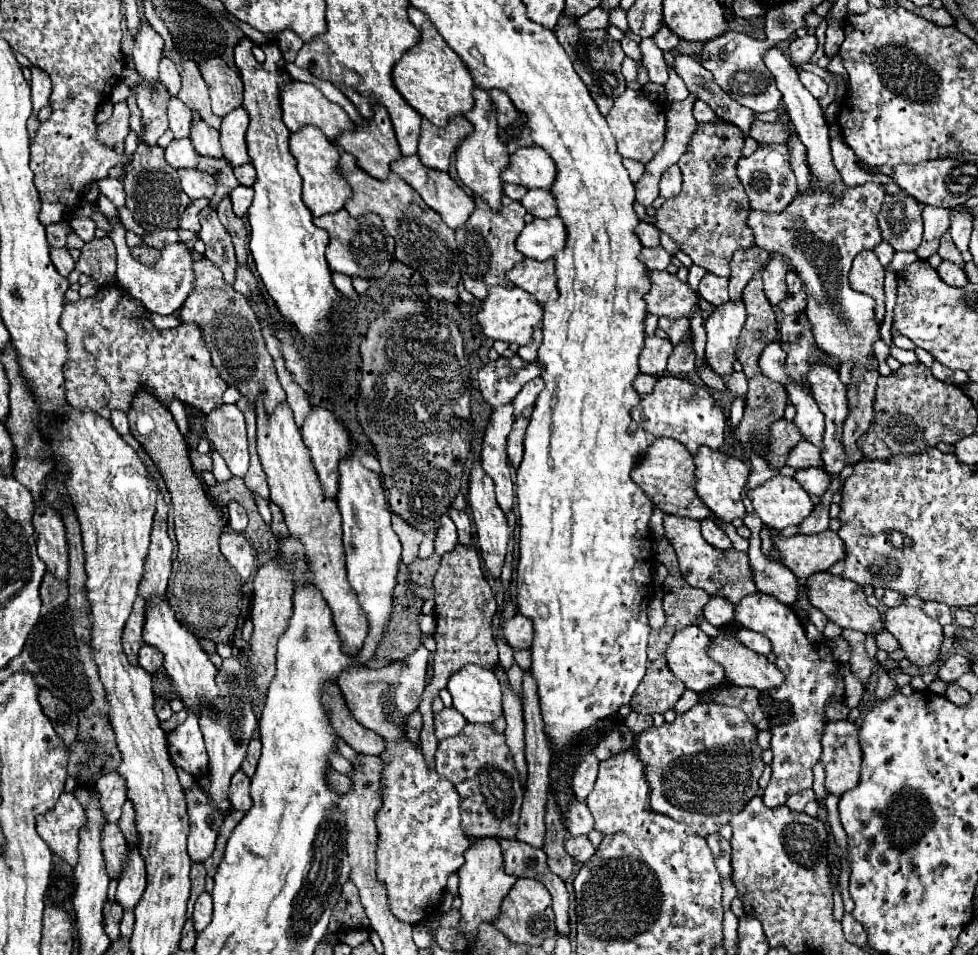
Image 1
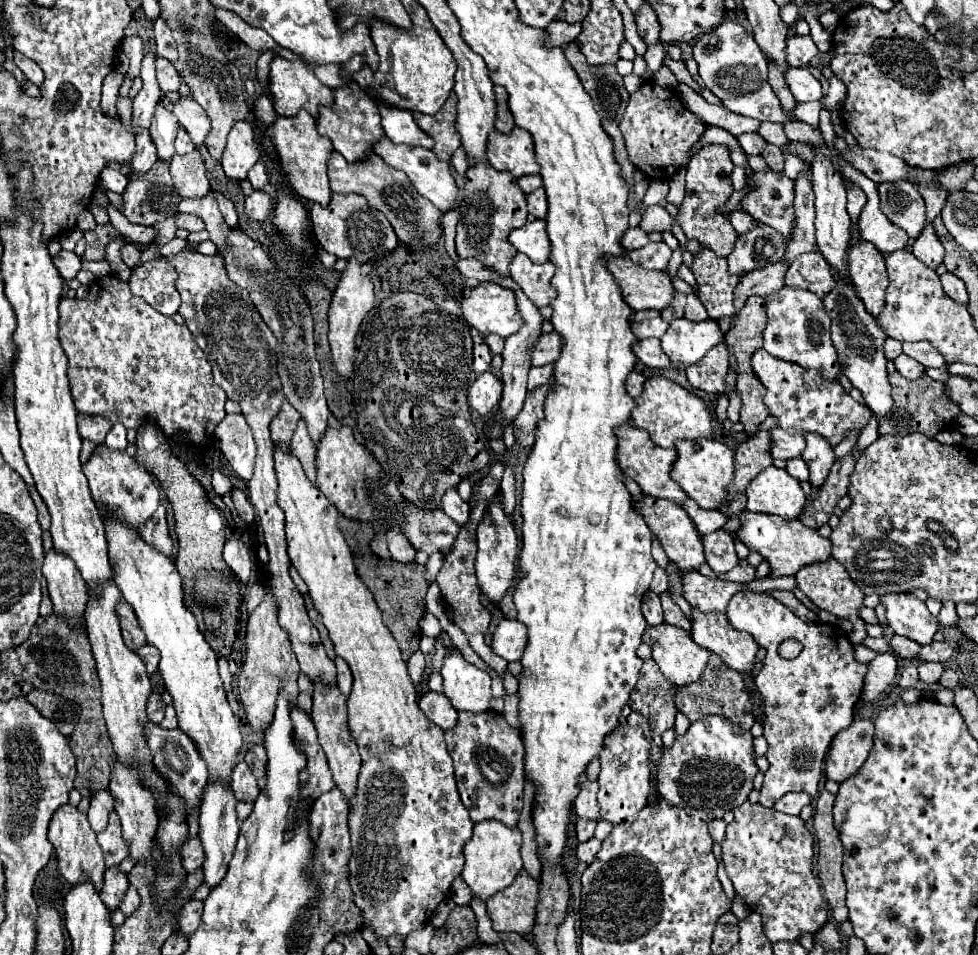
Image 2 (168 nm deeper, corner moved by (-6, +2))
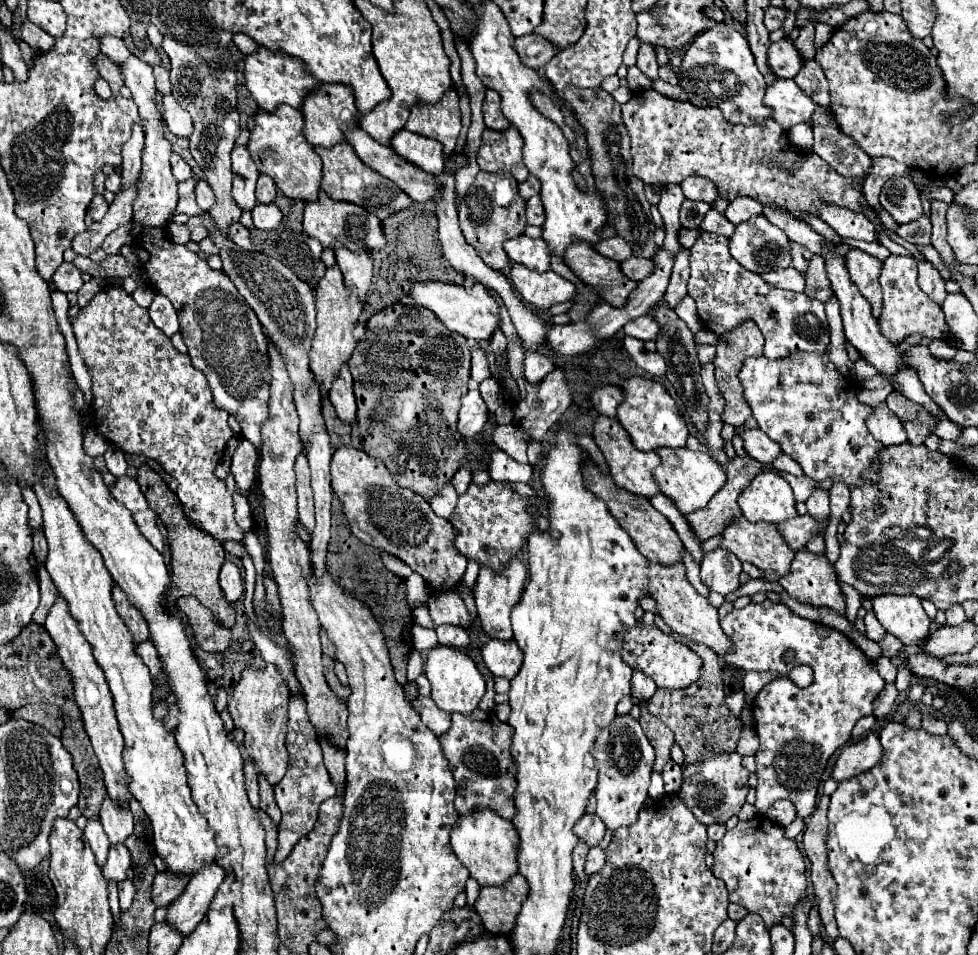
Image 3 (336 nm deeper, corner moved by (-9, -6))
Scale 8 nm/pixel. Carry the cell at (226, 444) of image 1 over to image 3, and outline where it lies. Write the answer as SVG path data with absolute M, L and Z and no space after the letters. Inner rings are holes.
M240 442L236 454L232 456L232 476L236 480L236 488L240 492L248 492L256 484L256 464L258 450L250 442Z

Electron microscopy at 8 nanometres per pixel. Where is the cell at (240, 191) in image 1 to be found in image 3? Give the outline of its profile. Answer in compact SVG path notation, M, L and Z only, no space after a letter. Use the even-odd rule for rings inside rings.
M258 204L252 210L252 220L254 220L254 226L258 230L272 230L280 224L282 212L276 204Z

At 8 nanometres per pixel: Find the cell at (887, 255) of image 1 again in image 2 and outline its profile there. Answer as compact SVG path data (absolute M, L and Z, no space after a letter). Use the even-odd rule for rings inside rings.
M861 172L851 174L849 180L855 180L855 184L859 184L863 188L863 192L867 194L867 204L859 216L859 228L861 228L863 240L875 244L883 254L889 254L893 250L903 250L907 244L905 232L901 232L901 228L889 224L889 220L885 220L883 212L879 210L877 184L873 184L873 180L869 180Z

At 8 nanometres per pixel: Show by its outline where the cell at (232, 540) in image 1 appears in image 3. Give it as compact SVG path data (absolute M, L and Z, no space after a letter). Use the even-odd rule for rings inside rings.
M224 562L220 570L220 588L228 602L236 602L244 594L244 582L240 568L234 562Z

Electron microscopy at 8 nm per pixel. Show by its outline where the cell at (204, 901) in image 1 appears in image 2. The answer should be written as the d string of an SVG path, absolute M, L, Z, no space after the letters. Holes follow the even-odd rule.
M201 900L187 902L183 912L177 916L179 932L183 932L183 934L195 932L199 928L199 924L201 924L201 914L203 914L203 902Z

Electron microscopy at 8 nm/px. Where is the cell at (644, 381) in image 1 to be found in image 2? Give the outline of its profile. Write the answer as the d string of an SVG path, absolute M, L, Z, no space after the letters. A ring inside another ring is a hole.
M631 372L629 374L629 378L627 378L627 392L629 392L629 396L633 396L633 398L637 398L641 392L643 392L643 388L645 388L645 374L641 374L641 372Z

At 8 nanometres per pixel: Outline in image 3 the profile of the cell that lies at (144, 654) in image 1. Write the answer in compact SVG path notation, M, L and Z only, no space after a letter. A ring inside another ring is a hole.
M144 640L142 644L138 644L136 652L142 658L142 662L150 668L150 674L156 676L160 672L160 668L162 668L162 662L160 662L160 656L158 656L158 650L154 648L154 644L150 640Z

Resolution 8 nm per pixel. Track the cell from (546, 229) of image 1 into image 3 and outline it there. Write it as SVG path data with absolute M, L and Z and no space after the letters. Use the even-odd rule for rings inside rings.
M522 234L518 238L506 240L504 250L508 252L510 262L524 264L538 272L550 270L550 252L542 238L528 238L526 234Z

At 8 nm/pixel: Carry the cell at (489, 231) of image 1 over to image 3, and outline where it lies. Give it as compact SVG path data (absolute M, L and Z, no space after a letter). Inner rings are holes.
M478 172L476 182L470 188L470 192L462 198L458 220L462 234L468 244L474 246L474 250L480 254L480 258L496 270L502 270L510 264L502 242L508 238L516 238L526 228L526 200L518 194L518 182L506 174L506 172ZM496 192L502 192L500 196ZM506 192L506 194L504 194Z

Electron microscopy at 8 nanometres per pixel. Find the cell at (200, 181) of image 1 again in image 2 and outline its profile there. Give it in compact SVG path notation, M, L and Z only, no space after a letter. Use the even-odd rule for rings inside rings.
M211 188L211 192L213 192L213 196L215 196L215 200L217 200L219 208L221 208L221 214L223 214L225 222L227 222L231 228L235 228L239 222L237 222L237 212L235 212L235 208L233 208L233 202L231 202L229 198L225 198L221 192L213 190L213 188Z

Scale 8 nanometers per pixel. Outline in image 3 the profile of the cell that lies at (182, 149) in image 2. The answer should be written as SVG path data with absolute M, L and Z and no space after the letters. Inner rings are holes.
M172 154L170 164L172 164L172 174L174 174L176 182L184 182L184 180L188 180L188 178L192 176L192 170L190 170L190 166L182 160L182 156Z

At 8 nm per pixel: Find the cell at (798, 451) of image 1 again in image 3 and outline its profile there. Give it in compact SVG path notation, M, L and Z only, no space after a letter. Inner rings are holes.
M740 426L736 428L736 434L742 438L744 450L748 452L748 456L752 456L754 460L762 462L762 464L772 464L772 460L780 454L780 446L774 440L768 440L768 436L764 432L760 432L758 428L746 428Z

